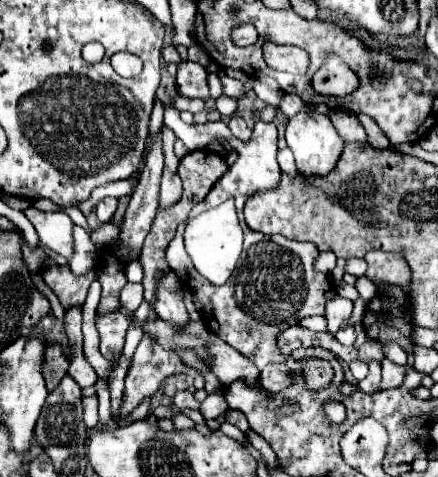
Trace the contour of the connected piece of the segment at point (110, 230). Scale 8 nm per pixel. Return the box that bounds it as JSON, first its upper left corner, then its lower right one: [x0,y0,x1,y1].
[91,223,119,245]

